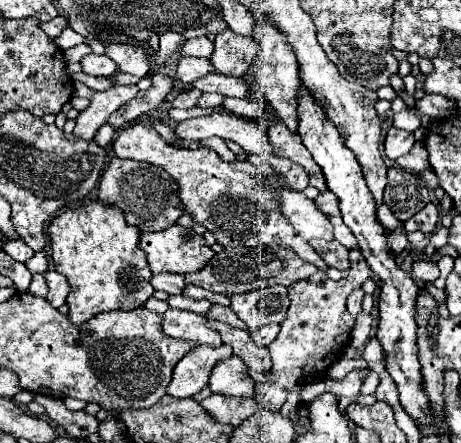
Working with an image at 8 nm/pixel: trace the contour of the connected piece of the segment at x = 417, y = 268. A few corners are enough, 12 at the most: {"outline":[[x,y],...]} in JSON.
{"outline":[[434,260],[412,264],[412,278],[434,282],[440,276]]}

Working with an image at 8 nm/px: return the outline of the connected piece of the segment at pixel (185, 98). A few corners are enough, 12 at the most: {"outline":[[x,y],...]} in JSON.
{"outline":[[188,90],[172,100],[174,108],[194,108],[198,90]]}

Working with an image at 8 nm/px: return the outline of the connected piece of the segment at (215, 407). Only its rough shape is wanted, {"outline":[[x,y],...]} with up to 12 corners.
{"outline":[[212,394],[200,404],[220,424],[240,426],[254,398]]}

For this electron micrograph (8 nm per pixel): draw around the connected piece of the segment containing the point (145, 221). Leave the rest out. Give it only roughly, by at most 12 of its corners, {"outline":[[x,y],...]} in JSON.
{"outline":[[112,158],[98,198],[142,232],[184,214],[178,184],[148,162]]}

